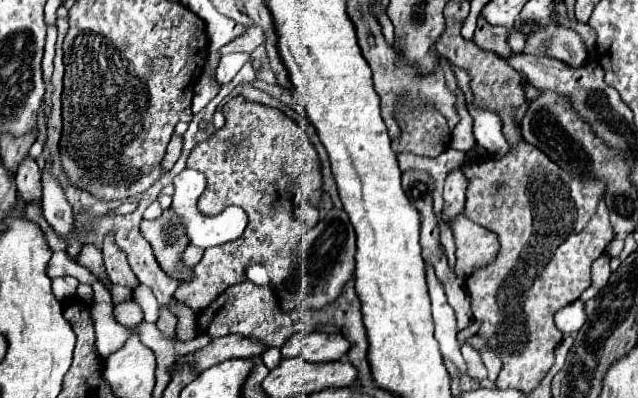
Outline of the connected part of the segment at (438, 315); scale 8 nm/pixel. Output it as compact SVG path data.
M428 266L426 272L426 280L428 280L428 290L430 290L430 298L432 298L432 318L434 318L434 336L440 344L440 352L444 360L452 360L461 372L466 372L466 362L460 354L460 346L456 342L456 318L454 318L454 310L452 306L446 302L442 284L438 282L438 278L434 276L434 268Z

